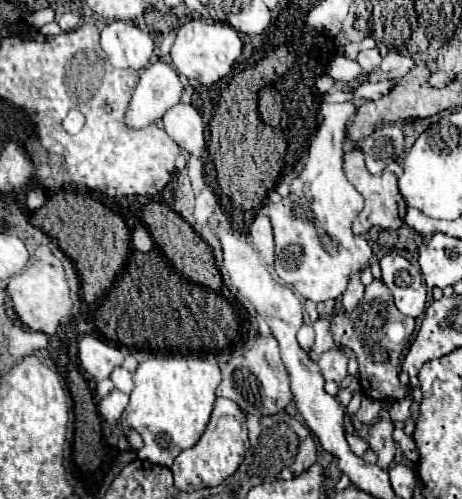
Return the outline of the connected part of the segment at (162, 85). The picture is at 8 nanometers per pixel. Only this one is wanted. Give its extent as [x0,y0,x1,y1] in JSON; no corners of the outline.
[125,59,183,127]

